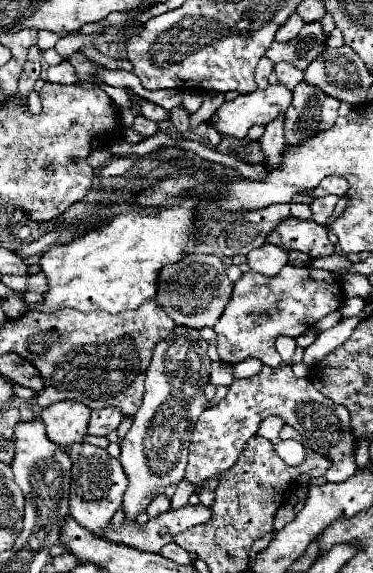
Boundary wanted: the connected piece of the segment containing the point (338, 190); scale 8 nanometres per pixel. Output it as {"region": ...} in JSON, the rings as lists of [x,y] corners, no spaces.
{"region":[[[326,177],[320,181],[320,185],[314,189],[314,197],[326,197],[330,193],[334,195],[346,195],[348,189],[348,181],[342,177]]]}

